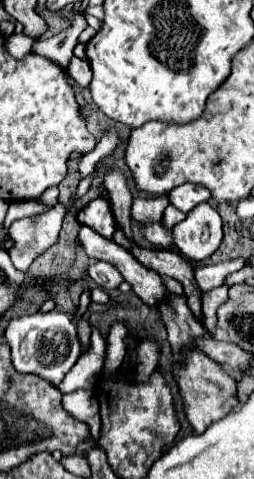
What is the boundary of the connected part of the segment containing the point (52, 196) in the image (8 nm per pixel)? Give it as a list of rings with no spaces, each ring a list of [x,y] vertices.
[[[48,187],[36,201],[44,203],[46,207],[54,207],[58,203],[58,187]]]

